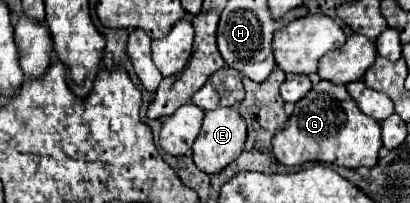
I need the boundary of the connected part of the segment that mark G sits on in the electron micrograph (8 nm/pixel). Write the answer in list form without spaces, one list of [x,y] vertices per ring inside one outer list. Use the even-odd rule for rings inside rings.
[[[328,80],[316,82],[312,90],[300,102],[296,102],[286,128],[280,130],[272,140],[272,152],[276,160],[286,166],[324,162],[352,170],[360,166],[372,168],[378,162],[380,148],[382,140],[378,122],[358,108],[344,84],[334,84]]]

